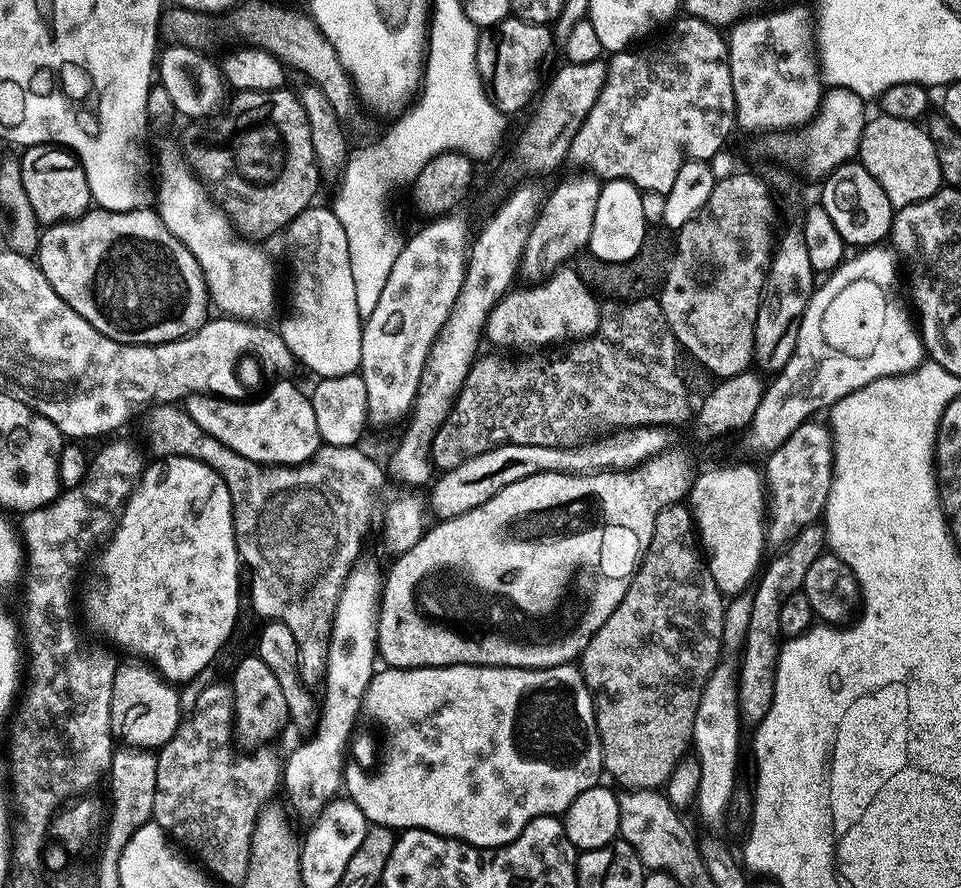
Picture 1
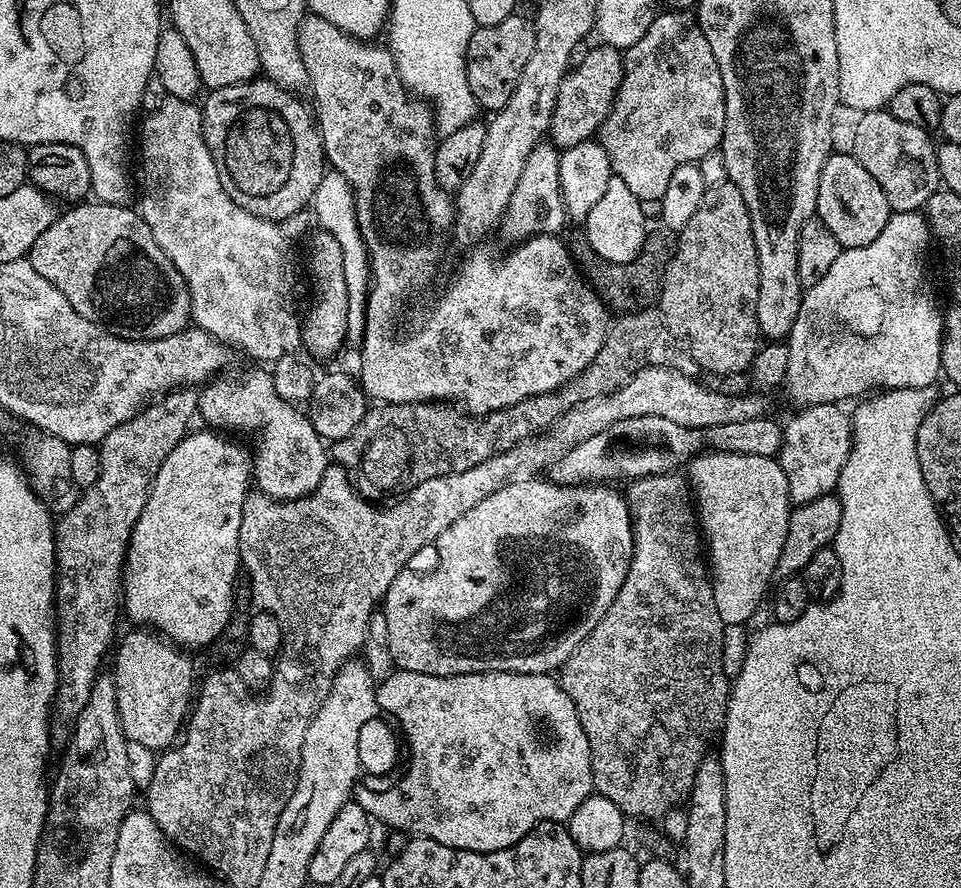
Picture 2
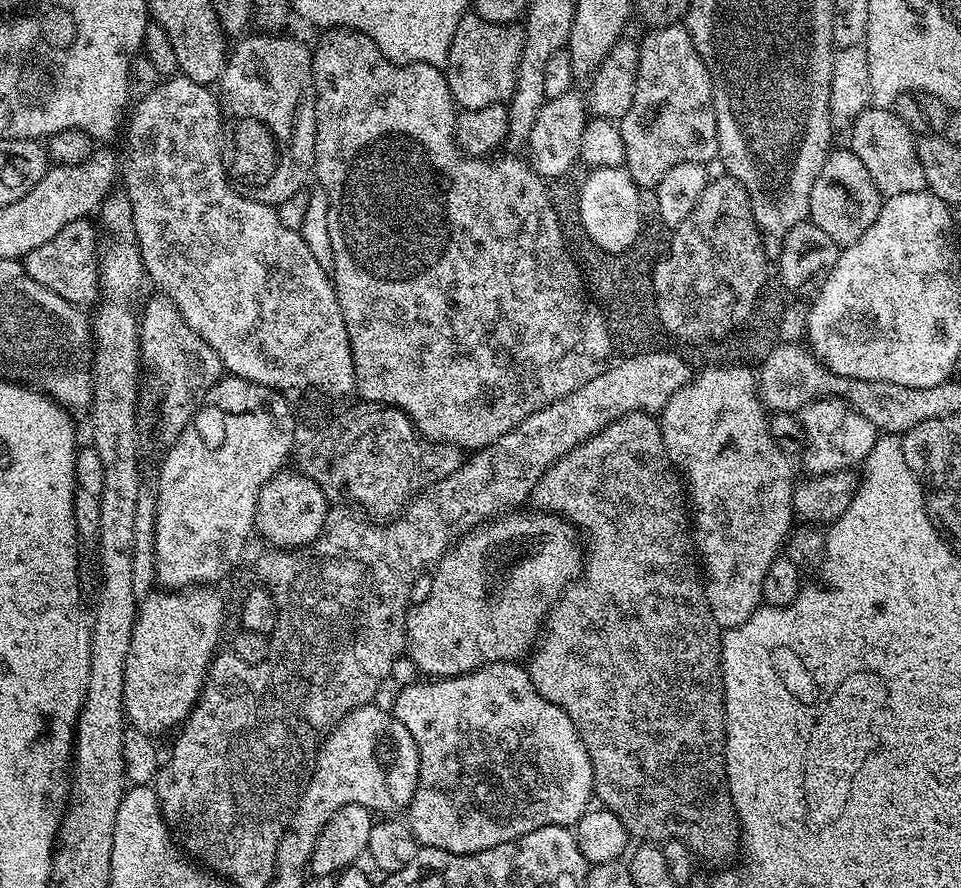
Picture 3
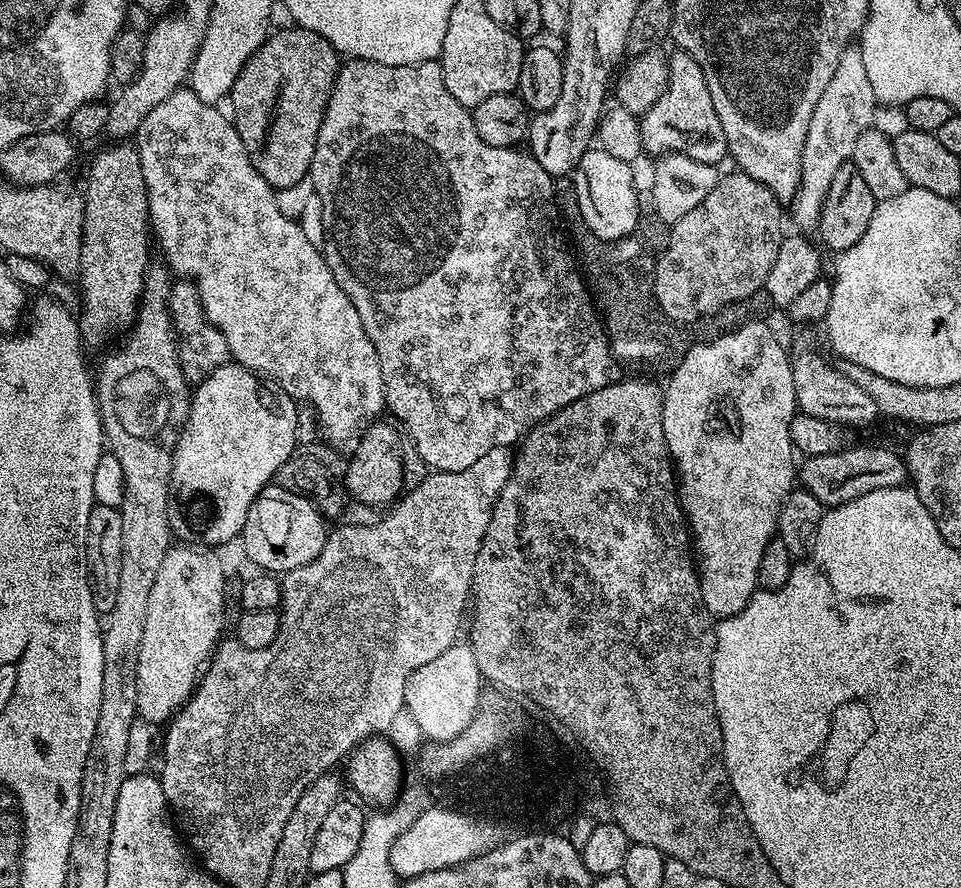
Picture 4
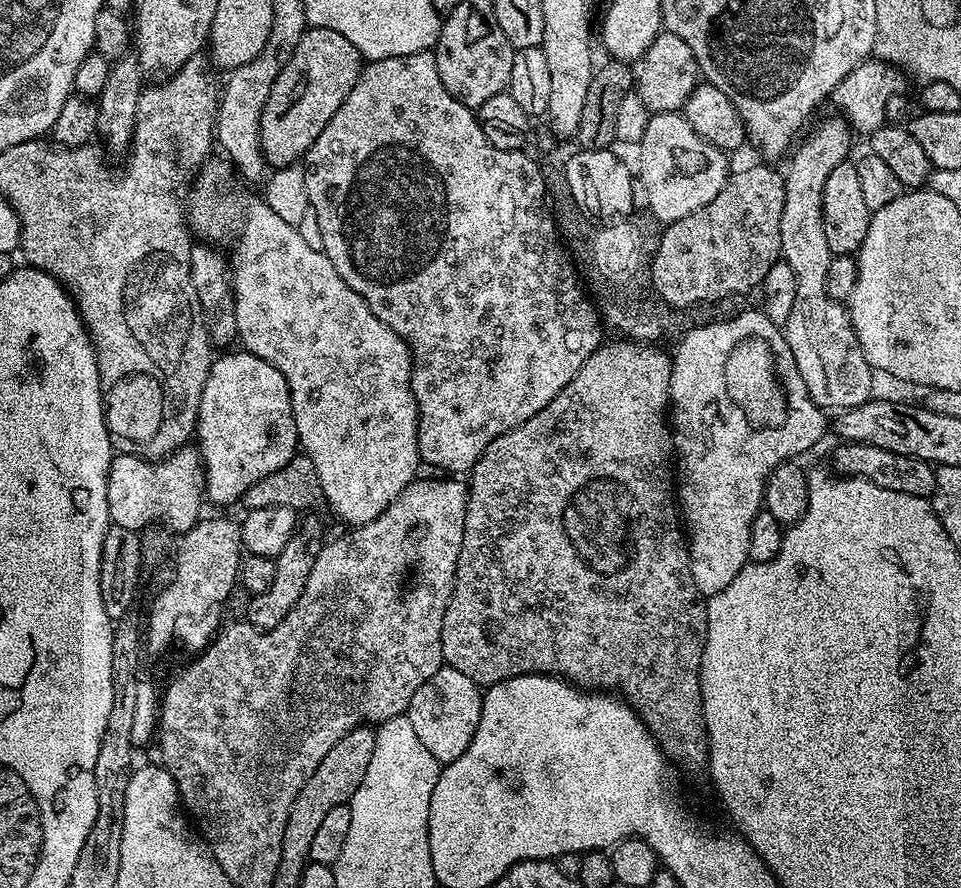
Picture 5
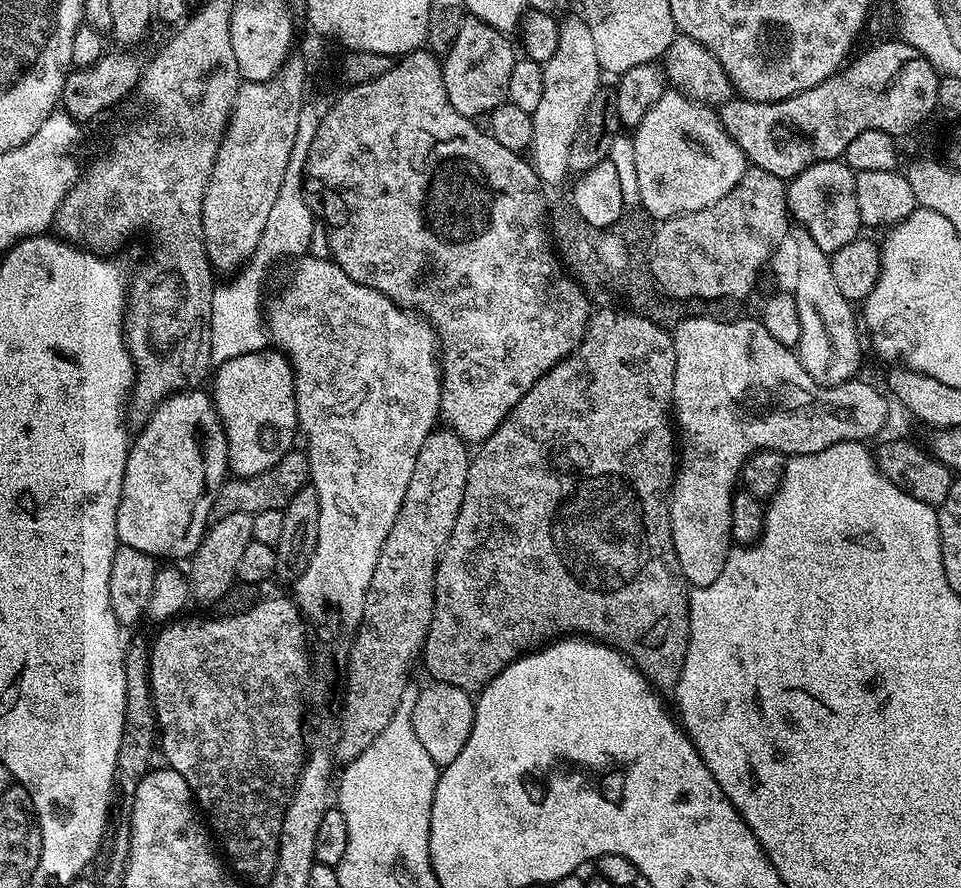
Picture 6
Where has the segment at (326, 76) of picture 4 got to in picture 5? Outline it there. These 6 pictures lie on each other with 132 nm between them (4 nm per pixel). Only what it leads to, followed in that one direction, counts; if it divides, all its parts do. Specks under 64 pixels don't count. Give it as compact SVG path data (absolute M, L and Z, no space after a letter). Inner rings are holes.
M309 27L308 31L302 34L302 38L294 46L288 60L290 66L286 66L286 70L281 70L276 75L276 81L272 87L274 96L278 94L276 100L280 102L280 94L284 94L282 100L288 102L292 98L288 98L286 94L300 92L302 100L296 98L298 102L294 102L294 106L284 102L282 110L280 110L280 104L270 104L270 108L278 106L276 108L278 122L268 124L268 120L260 120L260 148L264 152L265 161L273 169L295 164L307 154L310 146L314 146L314 138L318 138L318 134L322 134L322 130L326 130L326 122L330 122L330 118L334 118L338 106L342 106L346 94L350 94L350 90L354 90L354 82L358 82L360 71L364 69L366 63L358 46L354 46L354 42L349 42L347 38L342 38L342 34L338 34L338 30L313 27ZM304 92L306 92L306 100L304 100ZM300 102L302 102L302 110L300 110ZM304 102L306 102L306 106L304 106ZM296 116L298 116L298 120L296 120ZM290 120L294 120L294 126L290 126ZM282 122L286 126L282 126ZM280 128L286 128L286 132Z

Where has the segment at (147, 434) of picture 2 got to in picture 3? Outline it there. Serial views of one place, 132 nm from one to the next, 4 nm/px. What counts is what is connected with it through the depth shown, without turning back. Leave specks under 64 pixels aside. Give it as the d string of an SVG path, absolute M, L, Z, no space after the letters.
M155 294L143 301L142 315L140 316L140 363L143 371L148 372L157 380L158 383L164 384L164 393L160 396L160 436L165 442L177 440L182 434L182 430L187 424L192 423L192 415L196 413L197 408L204 402L204 395L217 384L225 375L226 369L218 354L208 343L182 318L178 306L170 297L163 294Z

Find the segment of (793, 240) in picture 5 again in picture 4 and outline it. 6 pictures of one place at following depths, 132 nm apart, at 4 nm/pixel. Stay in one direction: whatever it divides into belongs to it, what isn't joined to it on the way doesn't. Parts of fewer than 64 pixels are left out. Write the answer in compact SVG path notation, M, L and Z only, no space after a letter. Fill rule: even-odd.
M859 47L845 48L838 67L834 70L826 90L822 90L822 98L818 98L818 106L814 106L814 118L810 118L810 130L807 131L806 146L802 150L802 178L798 186L798 194L790 201L792 220L799 231L811 233L820 227L822 206L826 202L826 194L830 194L830 182L834 182L834 174L849 163L854 154L854 146L862 130L873 127L878 105L874 98L874 89L870 87L870 78L866 75L866 65L862 62ZM804 348L792 356L792 377L794 378L794 394L796 406L800 412L814 414L814 418L824 418L826 422L834 422L845 429L864 428L878 420L874 406L874 398L856 386L840 372L835 363L831 364L820 352L812 348Z

